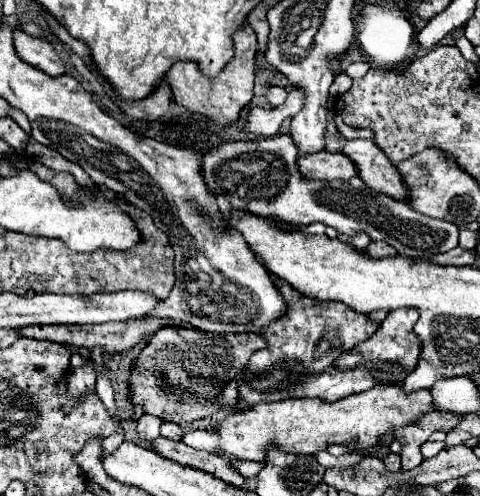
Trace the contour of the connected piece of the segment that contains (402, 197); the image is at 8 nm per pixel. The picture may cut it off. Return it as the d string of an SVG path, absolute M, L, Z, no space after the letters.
M347 139L343 153L357 165L359 177L371 191L407 203L407 185L403 185L403 177L399 177L397 167L371 139Z

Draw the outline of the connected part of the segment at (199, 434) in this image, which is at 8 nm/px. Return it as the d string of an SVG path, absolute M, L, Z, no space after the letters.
M189 431L183 435L183 443L195 449L205 449L215 453L217 449L217 435L215 433L207 433L207 431Z

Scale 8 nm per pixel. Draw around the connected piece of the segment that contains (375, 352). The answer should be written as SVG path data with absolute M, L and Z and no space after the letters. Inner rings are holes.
M403 307L403 309L395 309L395 311L389 311L389 315L385 317L385 321L381 323L381 327L375 331L373 337L369 337L367 341L355 345L355 349L343 353L335 365L339 369L347 369L347 367L355 367L363 361L371 361L371 359L379 359L379 361L389 361L389 363L399 363L403 365L409 373L415 369L417 361L419 361L419 353L421 353L421 341L415 337L413 333L413 325L415 321L419 319L417 317L419 309L415 307Z

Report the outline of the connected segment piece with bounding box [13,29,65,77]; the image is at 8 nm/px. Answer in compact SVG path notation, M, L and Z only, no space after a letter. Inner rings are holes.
M21 29L13 31L13 41L15 41L17 55L25 63L33 65L35 69L39 69L39 71L43 71L47 75L55 75L57 77L57 75L65 73L65 65L59 59L59 55L55 53L55 49L51 47L49 41L45 41L41 37L27 35Z

